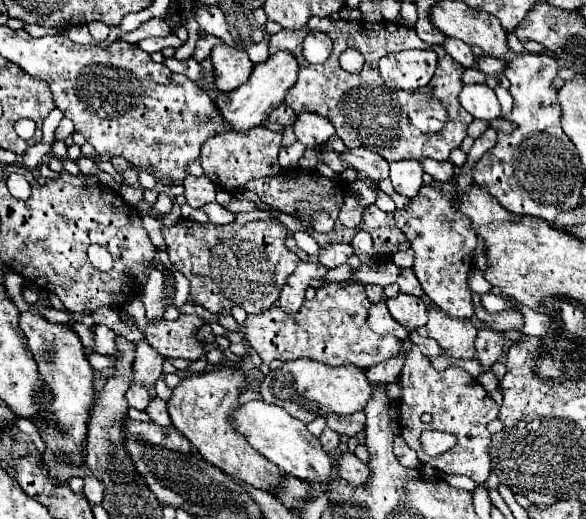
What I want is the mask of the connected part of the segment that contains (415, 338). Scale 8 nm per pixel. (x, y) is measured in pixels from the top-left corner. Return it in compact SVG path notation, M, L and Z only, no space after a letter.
M410 331L410 341L414 343L414 345L418 345L418 349L426 355L426 357L436 357L436 355L444 355L444 351L440 349L440 345L436 345L436 341L432 341L432 339L424 339L424 337L420 337L416 331Z

